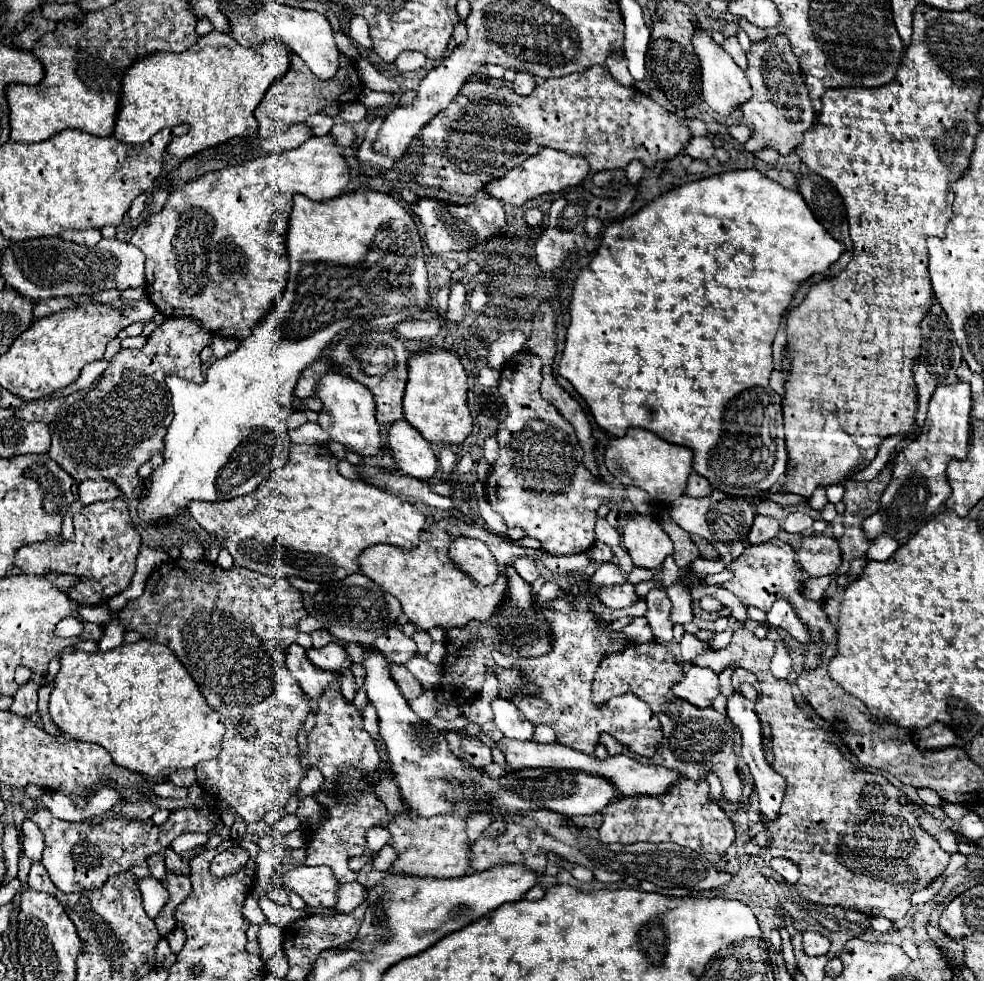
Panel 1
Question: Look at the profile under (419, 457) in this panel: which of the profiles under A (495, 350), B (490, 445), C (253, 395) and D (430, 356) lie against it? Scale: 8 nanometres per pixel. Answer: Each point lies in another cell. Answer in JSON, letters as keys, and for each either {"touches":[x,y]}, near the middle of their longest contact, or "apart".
{"A":"apart","B":"apart","C":"apart","D":{"touches":[418,431]}}

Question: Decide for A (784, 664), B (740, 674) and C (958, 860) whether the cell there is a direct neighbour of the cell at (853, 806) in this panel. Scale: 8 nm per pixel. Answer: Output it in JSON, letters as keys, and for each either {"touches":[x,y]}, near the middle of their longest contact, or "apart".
{"A":{"touches":[770,662]},"B":{"touches":[752,673]},"C":{"touches":[947,865]}}

